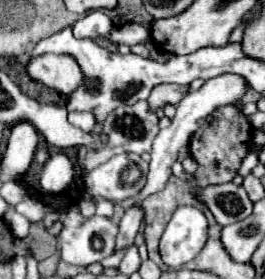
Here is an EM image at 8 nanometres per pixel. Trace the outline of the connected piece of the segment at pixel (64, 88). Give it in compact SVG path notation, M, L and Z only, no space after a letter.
M49 53L49 55L31 57L25 69L31 79L63 95L69 95L81 83L81 69L77 69L77 63L65 55Z

